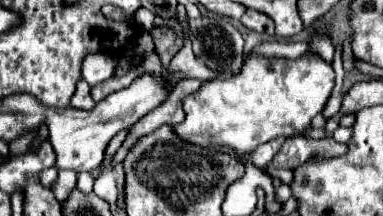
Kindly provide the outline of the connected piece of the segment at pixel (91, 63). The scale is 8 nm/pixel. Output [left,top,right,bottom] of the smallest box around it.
[82,52,117,84]

